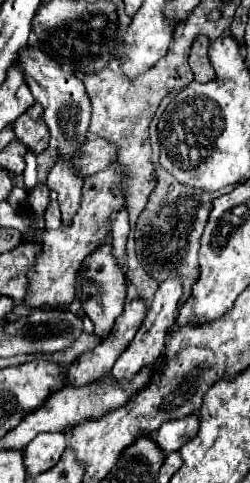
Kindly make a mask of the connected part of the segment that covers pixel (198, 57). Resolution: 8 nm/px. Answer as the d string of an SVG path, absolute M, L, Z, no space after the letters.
M199 35L193 41L191 53L189 53L191 71L195 75L195 81L199 81L199 83L207 83L215 77L215 69L213 69L209 57L207 57L207 49L209 49L209 39L205 35Z

